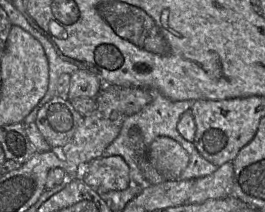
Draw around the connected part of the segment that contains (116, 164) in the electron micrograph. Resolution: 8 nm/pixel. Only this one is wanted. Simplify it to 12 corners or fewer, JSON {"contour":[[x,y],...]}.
{"contour":[[102,156],[85,166],[83,180],[99,194],[130,184],[121,156]]}

